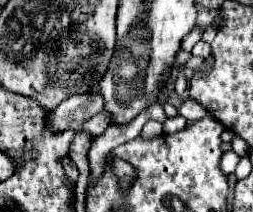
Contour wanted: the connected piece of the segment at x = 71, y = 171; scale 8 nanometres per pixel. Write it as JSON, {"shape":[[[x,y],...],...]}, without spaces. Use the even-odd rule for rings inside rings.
{"shape":[[[68,156],[60,158],[60,164],[62,164],[64,170],[66,170],[66,176],[68,176],[70,184],[72,184],[72,190],[76,190],[76,182],[78,182],[78,168],[76,168],[76,164],[74,164]]]}

